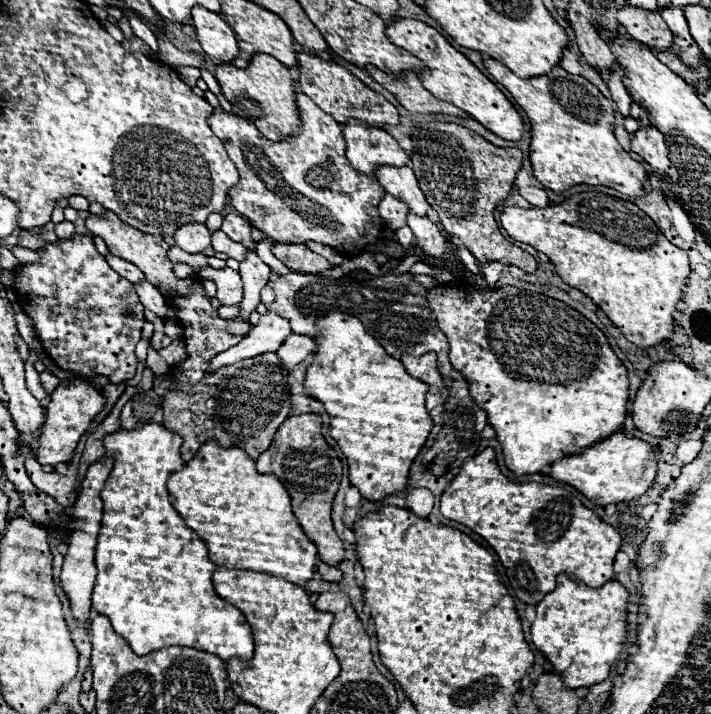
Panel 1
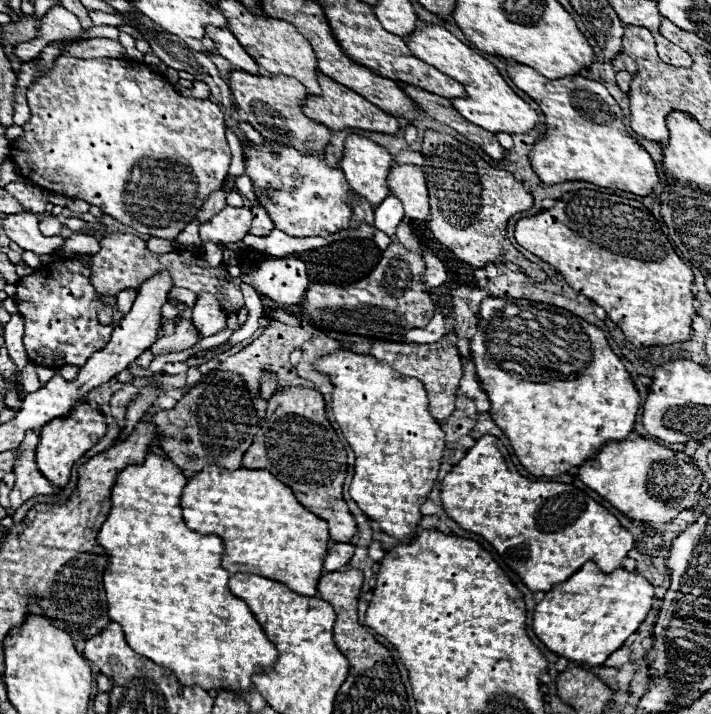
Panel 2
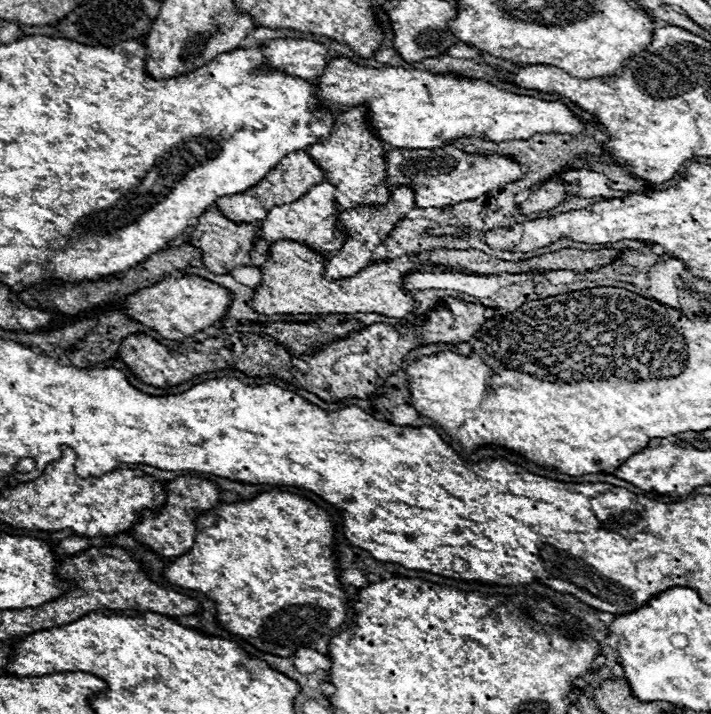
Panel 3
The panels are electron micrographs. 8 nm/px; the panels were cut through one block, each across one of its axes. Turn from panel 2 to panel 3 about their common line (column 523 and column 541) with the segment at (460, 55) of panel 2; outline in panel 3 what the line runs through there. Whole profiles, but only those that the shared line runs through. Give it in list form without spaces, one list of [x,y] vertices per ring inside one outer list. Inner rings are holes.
[[[332,58],[326,72],[314,80],[318,84],[318,96],[322,102],[332,102],[340,110],[350,106],[360,106],[364,102],[370,104],[372,112],[372,126],[376,134],[390,146],[390,148],[438,148],[446,146],[458,138],[488,138],[492,142],[506,142],[506,140],[528,140],[532,134],[570,134],[582,136],[584,122],[578,118],[564,102],[560,100],[540,100],[532,96],[520,96],[508,90],[502,90],[486,80],[478,78],[462,78],[456,74],[434,74],[430,70],[410,68],[404,70],[402,66],[384,66],[384,68],[366,68],[356,64],[352,58]]]

